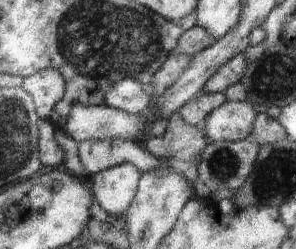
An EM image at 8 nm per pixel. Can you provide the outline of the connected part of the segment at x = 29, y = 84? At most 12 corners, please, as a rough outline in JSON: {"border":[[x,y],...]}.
{"border":[[55,68],[23,78],[43,119],[65,93],[64,77]]}

